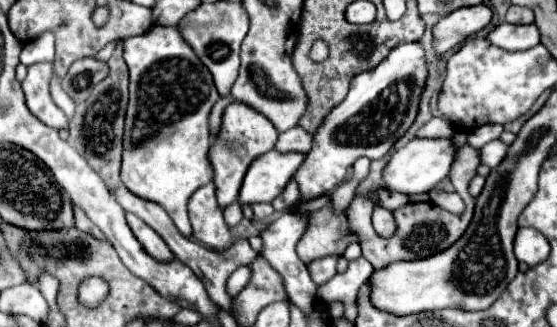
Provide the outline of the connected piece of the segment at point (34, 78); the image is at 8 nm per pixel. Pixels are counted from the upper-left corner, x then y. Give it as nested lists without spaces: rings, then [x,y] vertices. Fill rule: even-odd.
[[[34,63],[28,67],[28,75],[22,81],[22,91],[28,109],[46,125],[54,129],[66,129],[68,119],[50,97],[48,83],[52,77],[52,63]]]

